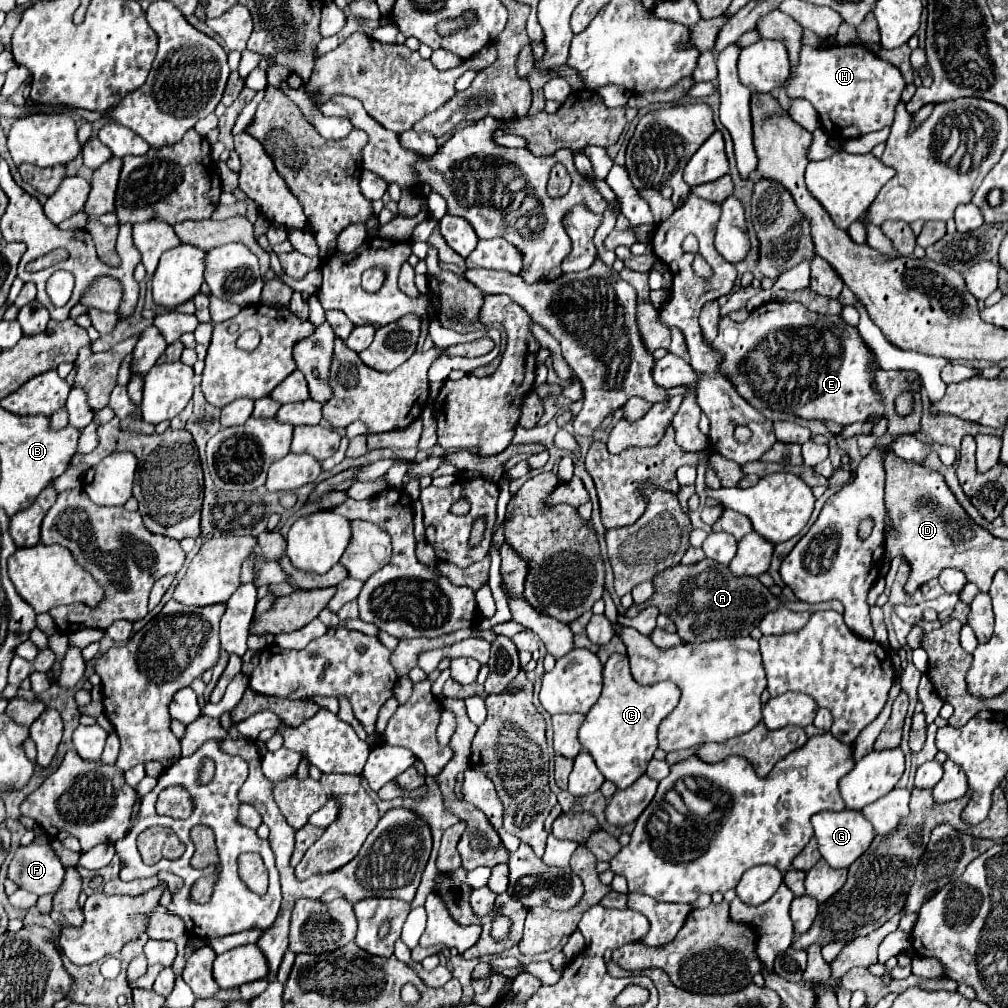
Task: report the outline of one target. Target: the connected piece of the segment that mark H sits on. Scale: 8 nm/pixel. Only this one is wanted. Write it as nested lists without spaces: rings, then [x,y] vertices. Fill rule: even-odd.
[[[803,45],[799,61],[783,87],[791,99],[807,99],[819,113],[821,129],[837,141],[857,139],[865,133],[879,131],[893,125],[895,107],[905,89],[901,71],[879,59],[865,45],[831,45],[831,47],[809,47]]]

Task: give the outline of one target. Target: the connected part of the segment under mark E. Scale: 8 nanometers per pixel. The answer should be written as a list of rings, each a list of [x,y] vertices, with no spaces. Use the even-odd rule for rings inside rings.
[[[769,301],[753,309],[745,323],[735,323],[729,317],[721,317],[719,335],[713,341],[713,347],[723,355],[723,373],[729,381],[735,383],[743,399],[747,399],[755,409],[773,409],[793,413],[803,419],[817,421],[835,421],[841,425],[851,425],[855,421],[867,421],[873,413],[879,413],[889,419],[891,433],[913,433],[919,431],[923,417],[923,405],[919,397],[919,381],[915,371],[883,371],[875,367],[871,371],[871,361],[875,359],[869,347],[863,343],[859,331],[849,327],[841,317],[811,313],[801,303],[781,303]],[[871,375],[875,377],[875,387],[871,387]],[[901,391],[915,391],[915,411],[909,417],[899,417],[895,413],[893,401]]]

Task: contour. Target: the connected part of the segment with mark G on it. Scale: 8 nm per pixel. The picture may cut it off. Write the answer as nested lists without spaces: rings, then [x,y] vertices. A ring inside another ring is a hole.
[[[843,809],[839,813],[821,811],[811,817],[811,823],[815,829],[815,839],[819,843],[819,851],[833,869],[849,867],[855,859],[859,859],[867,851],[867,847],[871,845],[871,841],[875,837],[873,827],[867,823],[867,819],[861,815],[861,811],[851,811],[851,809]]]

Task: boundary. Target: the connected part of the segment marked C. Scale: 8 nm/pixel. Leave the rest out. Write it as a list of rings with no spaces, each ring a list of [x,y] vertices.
[[[613,653],[603,665],[603,693],[599,701],[585,715],[579,727],[579,741],[595,759],[605,779],[613,781],[617,789],[633,785],[647,769],[657,749],[659,723],[677,707],[681,691],[671,681],[661,681],[649,687],[639,685],[629,673],[625,655]]]

